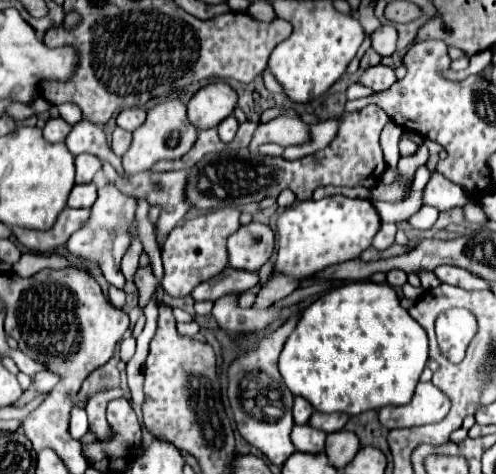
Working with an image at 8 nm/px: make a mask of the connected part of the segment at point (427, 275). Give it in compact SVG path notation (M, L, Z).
M421 271L417 275L421 281L422 287L426 290L433 289L441 284L441 281L437 279L433 272Z

